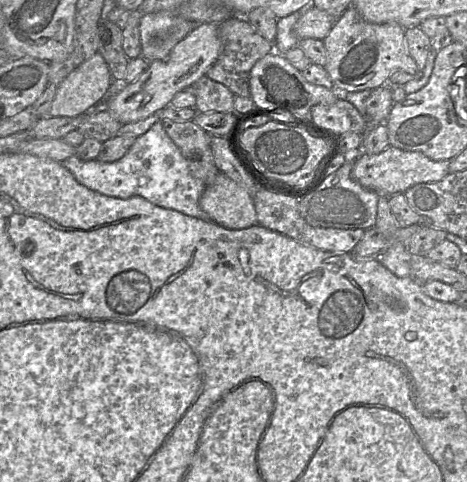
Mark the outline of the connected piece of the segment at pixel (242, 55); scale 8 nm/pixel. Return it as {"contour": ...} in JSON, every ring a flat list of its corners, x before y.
{"contour":[[232,17,218,24,221,41,220,54,206,75,230,89,238,96,250,98,249,76,255,63,265,55,273,52,273,44,268,42,246,20]]}

